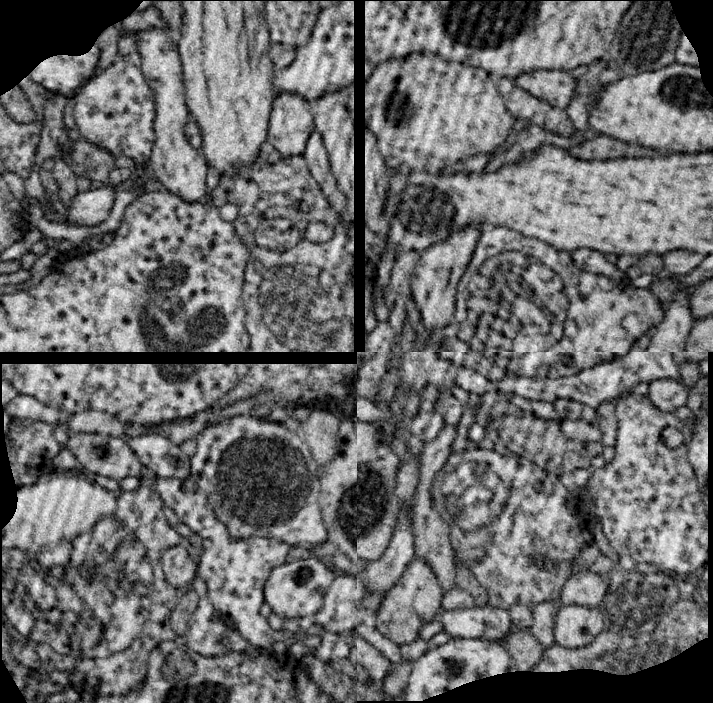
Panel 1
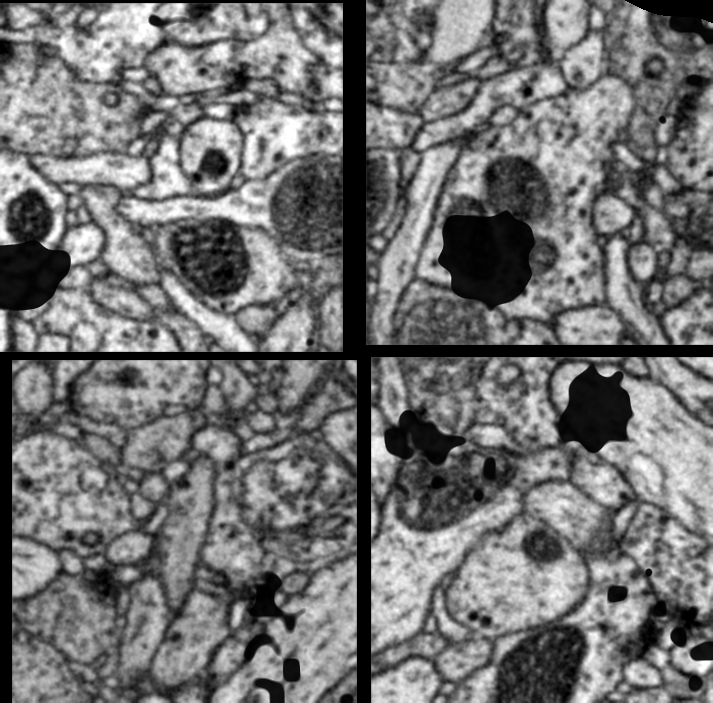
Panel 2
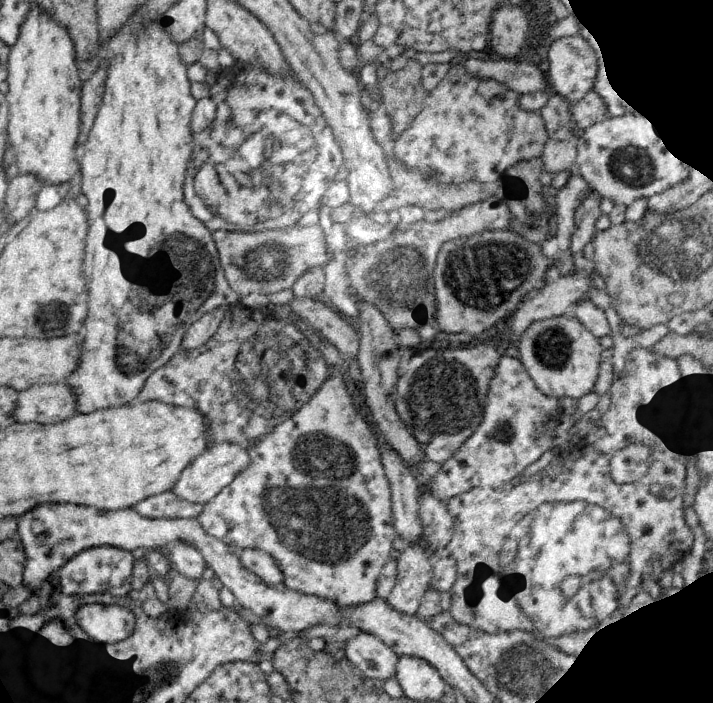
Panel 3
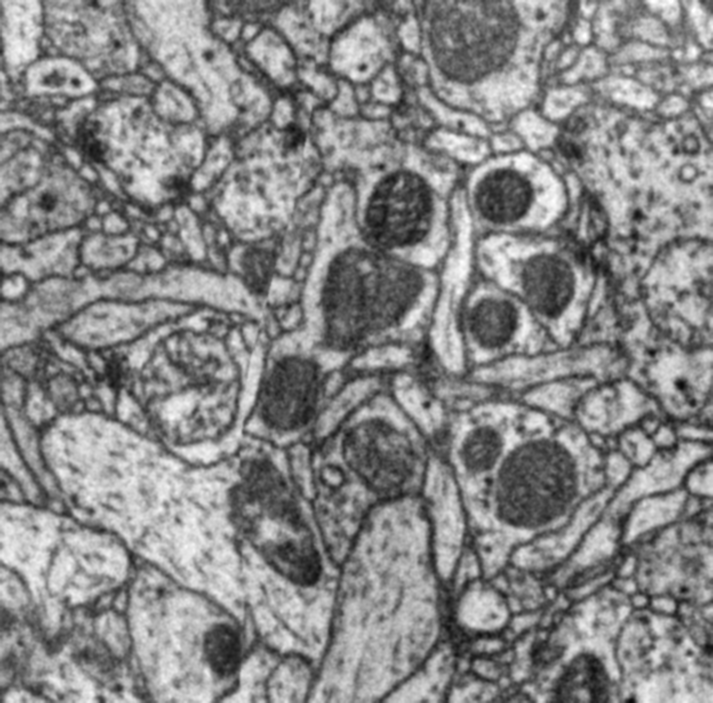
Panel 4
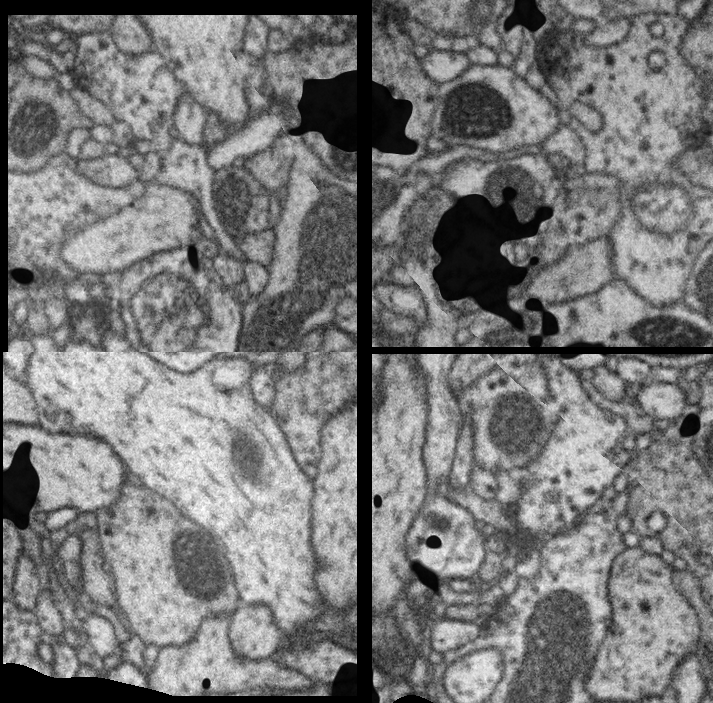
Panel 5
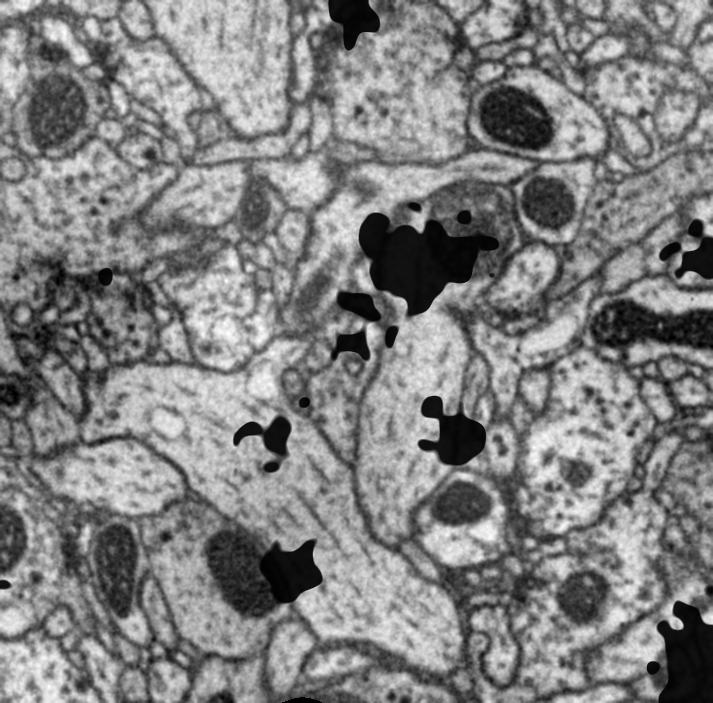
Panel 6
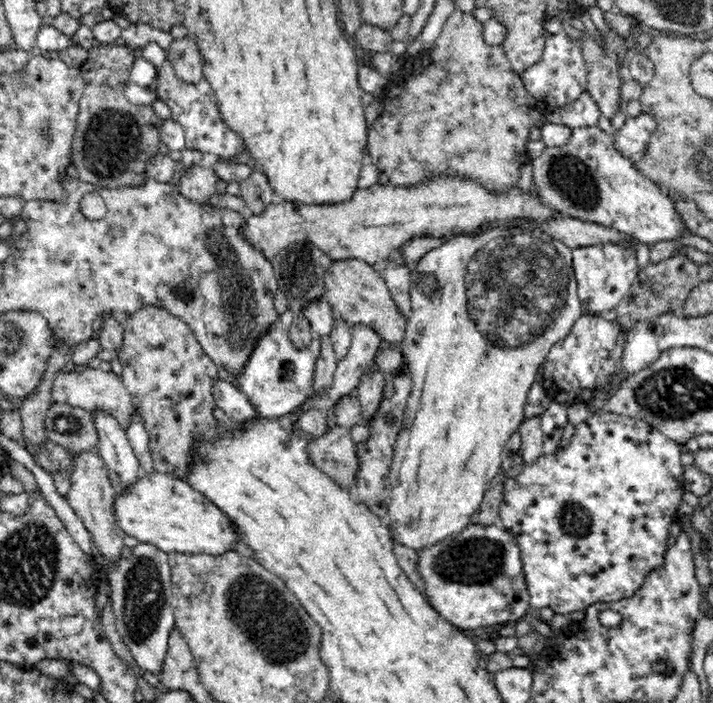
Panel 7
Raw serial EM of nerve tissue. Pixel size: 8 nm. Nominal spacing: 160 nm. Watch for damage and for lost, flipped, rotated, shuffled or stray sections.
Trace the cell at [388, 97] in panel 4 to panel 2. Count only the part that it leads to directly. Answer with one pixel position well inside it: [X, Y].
[318, 205]

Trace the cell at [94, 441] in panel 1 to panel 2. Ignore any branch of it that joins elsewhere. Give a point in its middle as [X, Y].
[441, 103]

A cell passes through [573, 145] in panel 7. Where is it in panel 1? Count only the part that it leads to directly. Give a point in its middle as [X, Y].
[295, 589]

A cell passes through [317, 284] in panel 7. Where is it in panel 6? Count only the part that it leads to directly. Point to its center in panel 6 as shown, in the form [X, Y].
[264, 207]

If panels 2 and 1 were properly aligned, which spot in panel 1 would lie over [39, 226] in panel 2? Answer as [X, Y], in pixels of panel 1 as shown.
[457, 661]

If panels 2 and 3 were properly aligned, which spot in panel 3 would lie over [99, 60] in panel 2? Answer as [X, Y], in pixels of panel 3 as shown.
[698, 331]

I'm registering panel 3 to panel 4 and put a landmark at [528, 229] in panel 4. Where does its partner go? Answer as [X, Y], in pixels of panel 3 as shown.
[539, 387]

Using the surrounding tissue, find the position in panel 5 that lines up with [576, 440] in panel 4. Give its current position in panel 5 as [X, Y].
[543, 362]

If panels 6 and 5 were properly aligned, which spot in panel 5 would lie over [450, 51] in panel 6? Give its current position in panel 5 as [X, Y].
[422, 42]

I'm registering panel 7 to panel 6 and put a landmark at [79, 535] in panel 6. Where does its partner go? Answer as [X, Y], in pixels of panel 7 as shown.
[106, 571]

